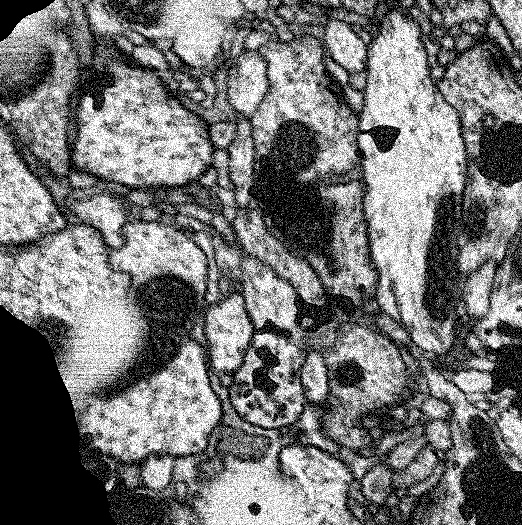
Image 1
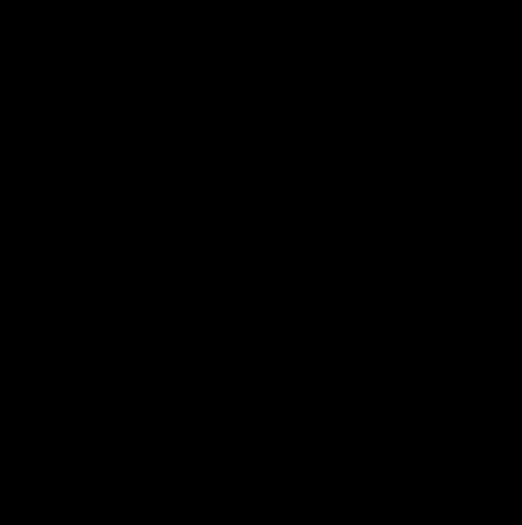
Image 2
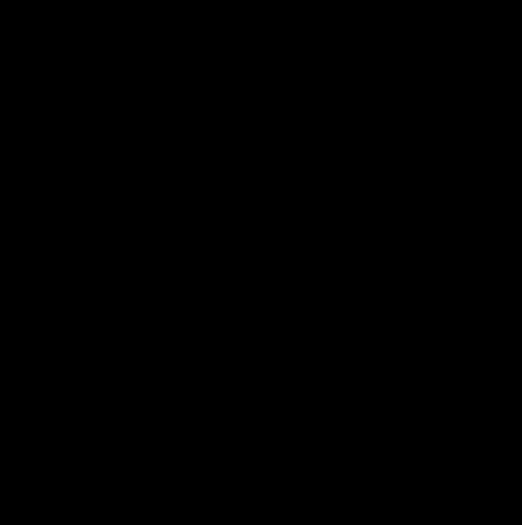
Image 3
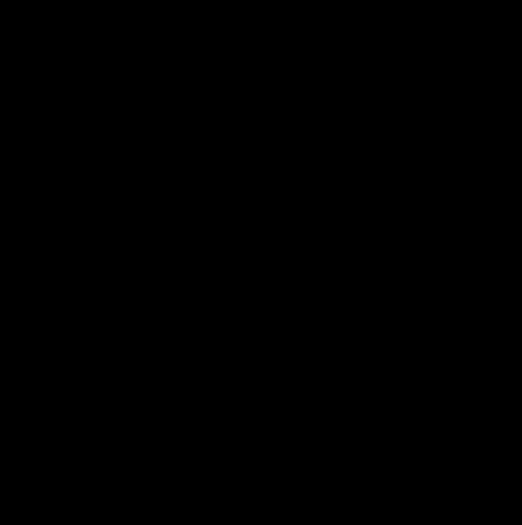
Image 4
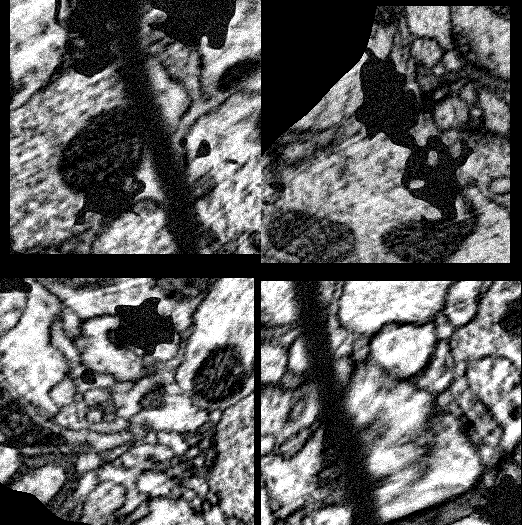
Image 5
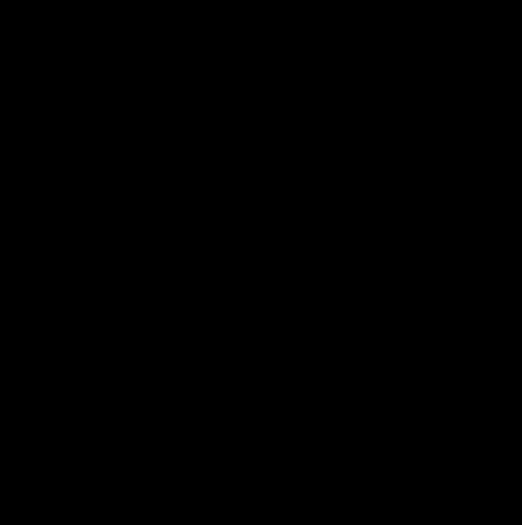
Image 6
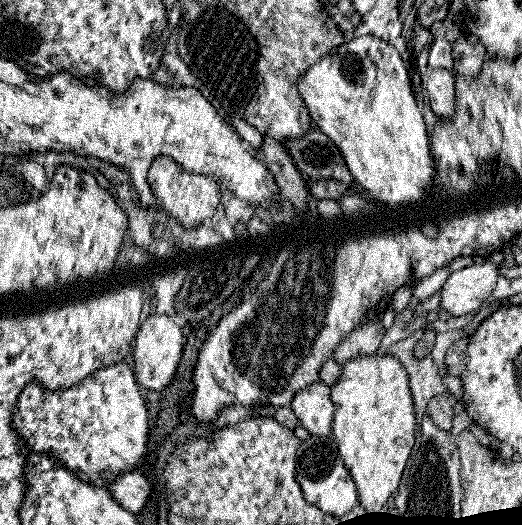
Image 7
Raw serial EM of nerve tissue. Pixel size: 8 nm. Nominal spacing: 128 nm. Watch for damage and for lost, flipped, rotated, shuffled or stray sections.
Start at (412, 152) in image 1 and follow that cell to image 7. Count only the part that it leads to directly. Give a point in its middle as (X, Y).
(362, 100)

